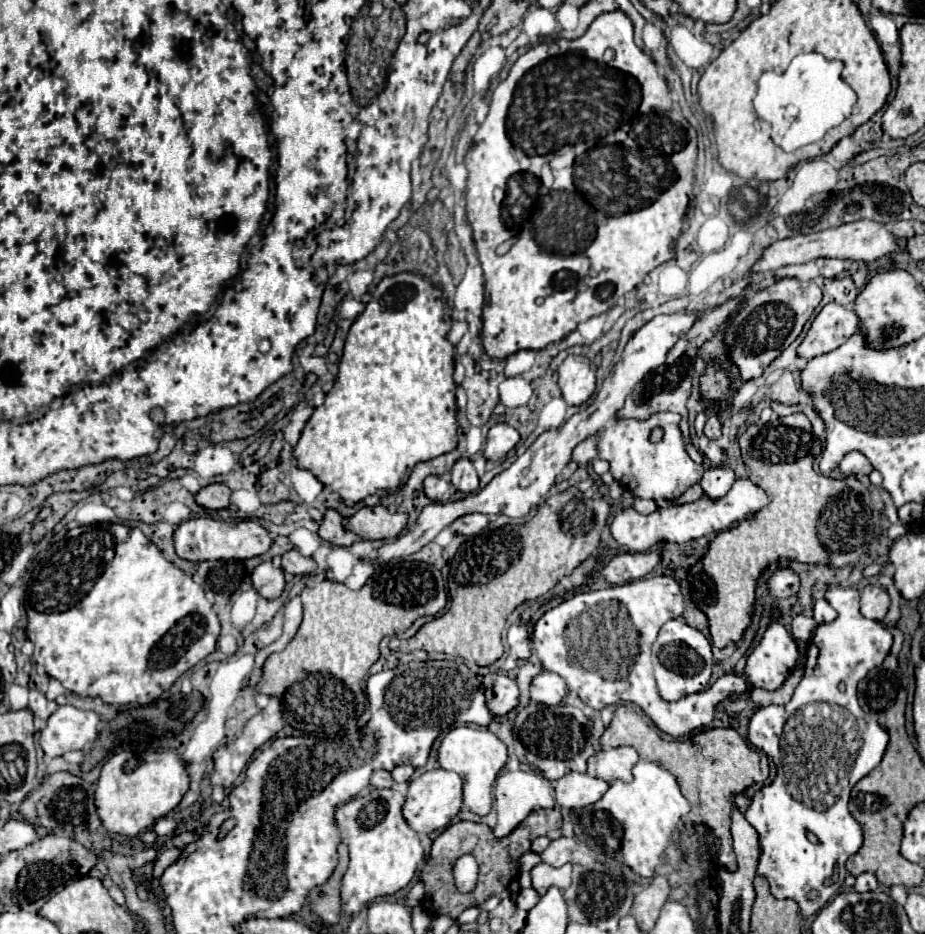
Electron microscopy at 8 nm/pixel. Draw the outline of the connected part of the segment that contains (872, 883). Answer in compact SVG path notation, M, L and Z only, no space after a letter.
M864 872L856 878L856 884L854 884L854 890L856 892L870 892L870 890L876 890L878 888L878 882L876 882L876 876L870 874L870 872Z

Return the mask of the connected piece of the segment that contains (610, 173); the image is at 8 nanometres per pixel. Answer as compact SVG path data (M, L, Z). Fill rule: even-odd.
M620 10L600 14L592 22L592 26L584 32L584 36L580 36L576 40L556 40L554 44L538 44L538 46L530 48L526 54L522 54L516 60L508 78L498 84L498 88L492 94L490 112L488 112L486 120L480 124L480 128L476 132L476 142L472 144L472 148L468 150L466 160L464 160L464 164L468 168L466 212L468 212L470 226L474 230L478 260L482 264L484 278L486 278L486 284L484 284L486 304L484 304L484 314L482 314L482 320L484 320L482 344L484 344L484 350L490 358L502 360L502 358L506 358L506 356L510 356L518 350L540 350L540 348L546 348L552 342L560 342L566 334L576 330L576 326L580 322L592 318L592 316L598 316L598 314L610 310L612 306L616 306L620 302L620 298L624 298L624 294L634 290L650 270L654 270L656 266L674 258L674 244L676 244L676 240L682 232L682 218L686 214L686 208L688 208L688 202L690 202L688 194L692 194L692 184L694 184L696 130L694 128L682 128L680 124L672 122L670 112L672 112L672 98L670 98L670 90L666 86L666 80L664 80L664 76L658 74L654 60L650 56L646 56L634 44L634 26L628 20L628 16ZM608 48L614 50L614 58L606 64L602 56ZM542 164L548 164L554 172L556 182L554 182L552 190L538 188L534 196L528 196L526 200L522 198L520 210L516 210L514 206L498 206L494 202L494 188L508 186L510 178L516 176L516 174L530 172L534 176L540 176ZM516 234L520 234L520 238L518 238L518 242L512 244L510 252L504 254L504 256L498 256L496 248Z

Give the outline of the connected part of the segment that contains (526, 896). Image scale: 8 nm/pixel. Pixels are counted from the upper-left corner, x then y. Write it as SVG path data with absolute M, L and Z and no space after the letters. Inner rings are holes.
M526 888L526 890L522 890L522 892L518 894L518 898L516 898L516 906L518 906L518 910L528 912L528 910L532 910L532 908L538 904L538 900L540 900L538 892L536 892L534 888Z

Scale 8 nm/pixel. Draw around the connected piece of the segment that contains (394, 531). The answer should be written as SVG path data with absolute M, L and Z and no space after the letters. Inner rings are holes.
M364 506L360 508L354 516L350 516L346 520L346 528L354 534L358 534L362 540L386 540L386 538L394 538L402 532L402 528L406 526L408 516L402 512L390 514L388 508L384 506Z

